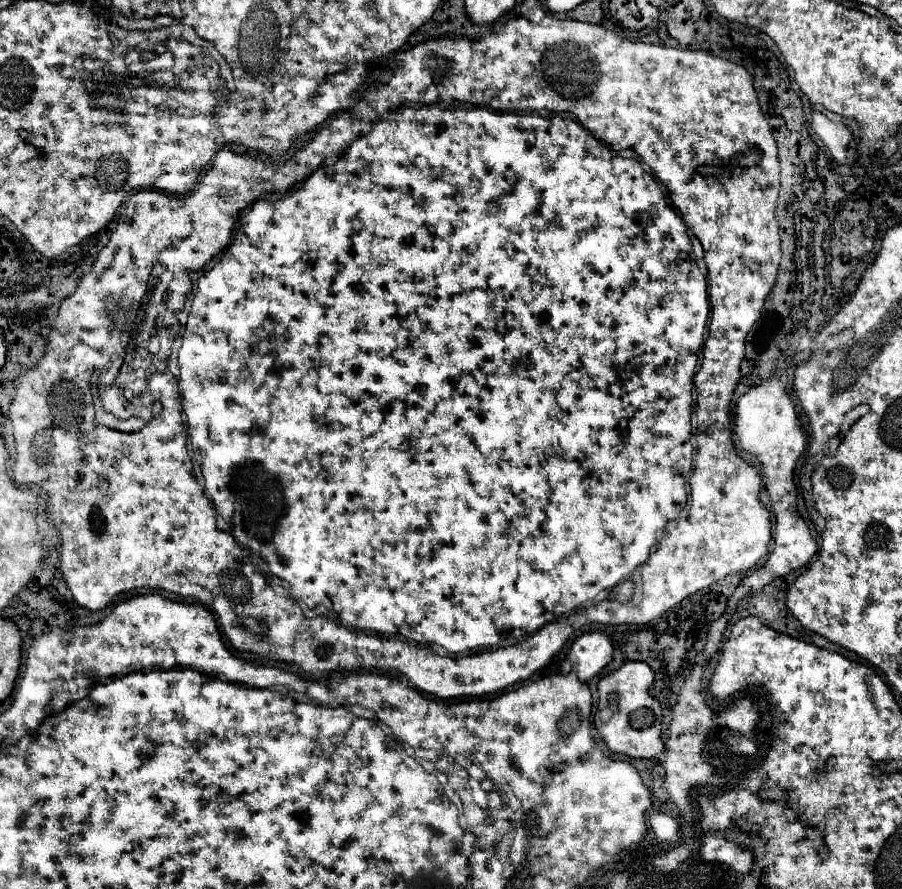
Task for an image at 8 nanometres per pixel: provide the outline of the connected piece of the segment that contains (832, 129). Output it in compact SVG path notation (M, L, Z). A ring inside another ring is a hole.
M813 112L811 118L811 128L815 130L815 134L829 150L833 160L842 163L844 151L849 147L851 142L851 128L847 128L845 124L835 124L831 122L825 114L821 112Z

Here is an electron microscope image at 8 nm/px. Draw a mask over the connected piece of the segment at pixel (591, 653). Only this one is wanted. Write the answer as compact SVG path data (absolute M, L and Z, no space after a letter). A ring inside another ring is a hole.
M593 630L581 634L569 648L567 658L561 664L561 672L575 672L581 682L587 682L599 674L613 658L613 644L605 632Z

